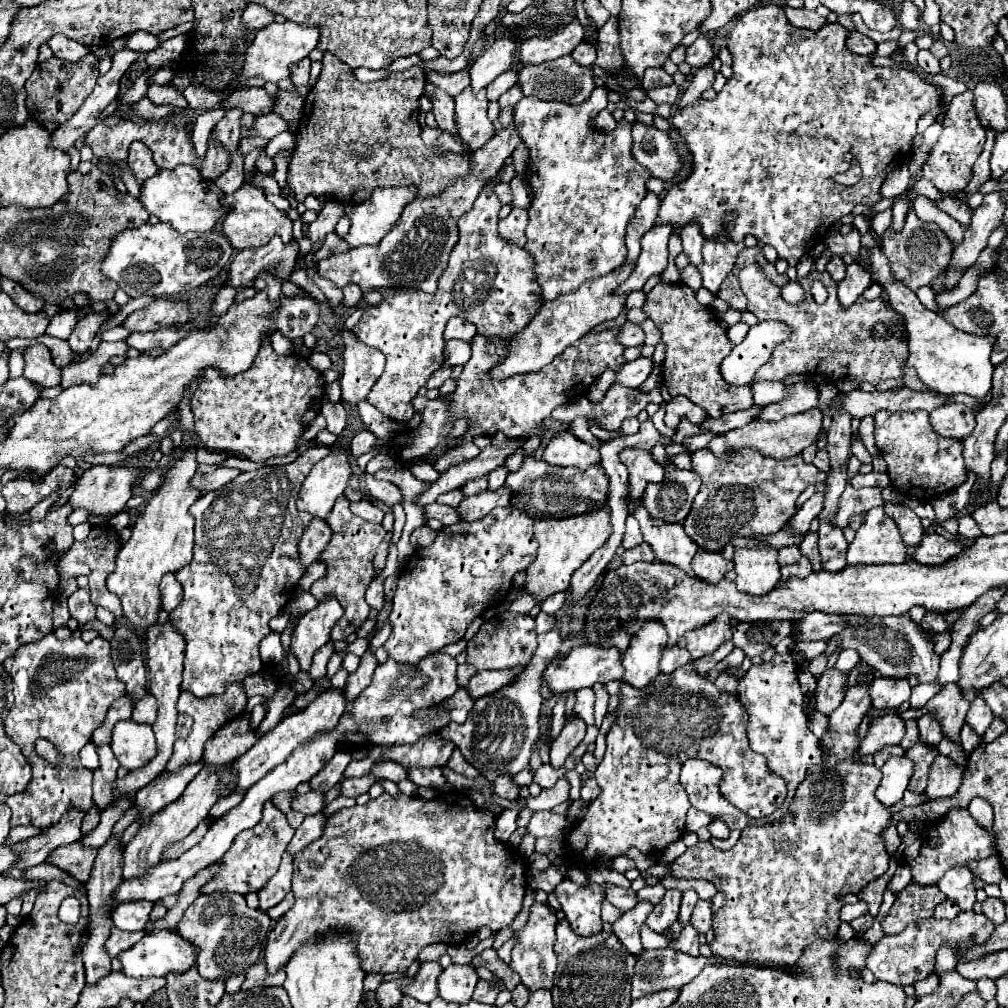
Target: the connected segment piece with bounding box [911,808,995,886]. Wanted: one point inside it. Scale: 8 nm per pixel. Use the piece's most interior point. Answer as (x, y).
(962, 839)

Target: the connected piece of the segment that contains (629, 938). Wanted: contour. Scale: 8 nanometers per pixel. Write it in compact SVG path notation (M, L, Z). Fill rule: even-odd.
M641 902L629 912L625 912L617 922L613 922L613 932L617 934L617 938L623 942L623 946L633 955L643 952L640 927L651 912L653 912L653 904Z

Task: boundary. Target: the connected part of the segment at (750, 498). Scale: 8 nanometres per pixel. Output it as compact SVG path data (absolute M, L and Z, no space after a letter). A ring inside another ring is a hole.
M699 450L691 454L691 458L693 470L703 478L703 484L683 528L695 544L711 550L725 546L737 536L749 538L751 534L775 534L789 522L795 512L795 500L803 490L809 484L827 478L827 474L819 472L813 464L805 464L801 456L797 456L797 460L775 460L761 456L757 450L743 450L731 460L721 460L711 450Z

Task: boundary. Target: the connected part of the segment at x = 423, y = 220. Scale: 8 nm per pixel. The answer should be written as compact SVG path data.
M515 124L501 128L495 134L495 138L491 138L491 142L483 146L483 150L477 150L471 154L471 166L469 166L467 178L455 178L437 196L415 198L415 202L411 202L403 212L403 218L397 222L395 230L391 230L381 244L353 248L343 254L335 254L327 260L321 260L319 274L335 282L339 288L347 284L357 284L363 292L381 290L381 288L407 288L407 290L435 292L437 280L447 268L449 254L459 240L459 230L457 230L459 216L471 210L475 198L479 196L479 190L491 178L495 178L497 170L505 164L505 160L511 156L511 152L519 142L521 142L521 136L515 130Z

